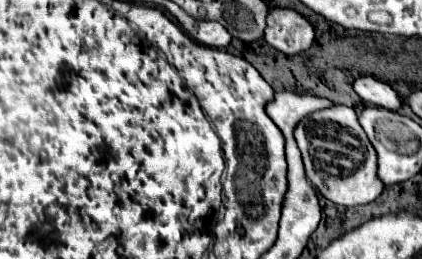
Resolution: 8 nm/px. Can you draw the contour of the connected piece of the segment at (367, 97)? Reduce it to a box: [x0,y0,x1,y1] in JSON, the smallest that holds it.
[353,77,403,111]

